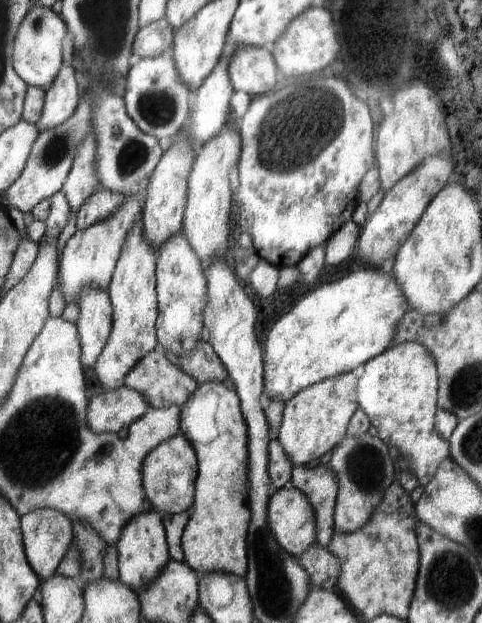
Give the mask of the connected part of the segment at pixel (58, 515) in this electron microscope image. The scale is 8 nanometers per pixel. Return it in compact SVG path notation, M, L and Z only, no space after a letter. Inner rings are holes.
M41 507L20 517L22 519L23 543L26 546L28 563L43 581L55 574L60 562L74 543L74 523L64 512Z

